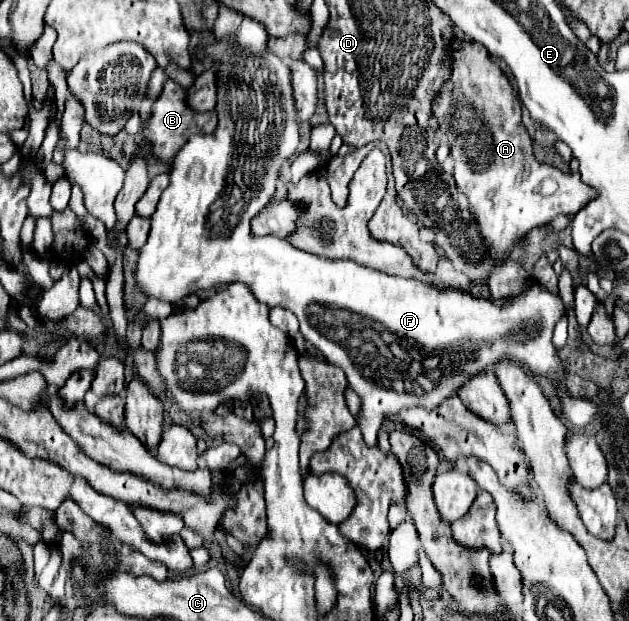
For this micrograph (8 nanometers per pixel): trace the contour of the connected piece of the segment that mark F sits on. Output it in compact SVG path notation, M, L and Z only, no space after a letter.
M244 18L238 34L206 48L206 56L218 62L216 112L220 124L214 134L192 136L176 154L170 172L170 186L160 196L156 212L152 214L148 242L138 250L140 258L134 274L138 288L150 298L174 304L176 300L200 290L242 282L260 302L292 310L298 316L304 338L314 344L328 362L346 372L350 388L360 396L356 424L368 446L376 444L378 428L386 416L398 414L404 408L424 408L428 412L436 410L470 378L482 374L484 370L494 370L494 366L502 360L514 360L524 364L530 374L550 378L556 386L562 414L574 428L584 428L594 418L604 414L602 406L572 398L566 388L566 362L558 356L558 350L552 344L554 326L566 316L566 306L560 294L552 294L538 280L526 280L524 294L518 294L514 300L492 302L462 288L438 288L416 278L388 276L352 260L328 260L296 250L282 238L252 234L252 214L256 214L274 194L278 170L298 148L298 124L288 66L274 54L266 52L266 40L268 32L264 26L252 18Z

